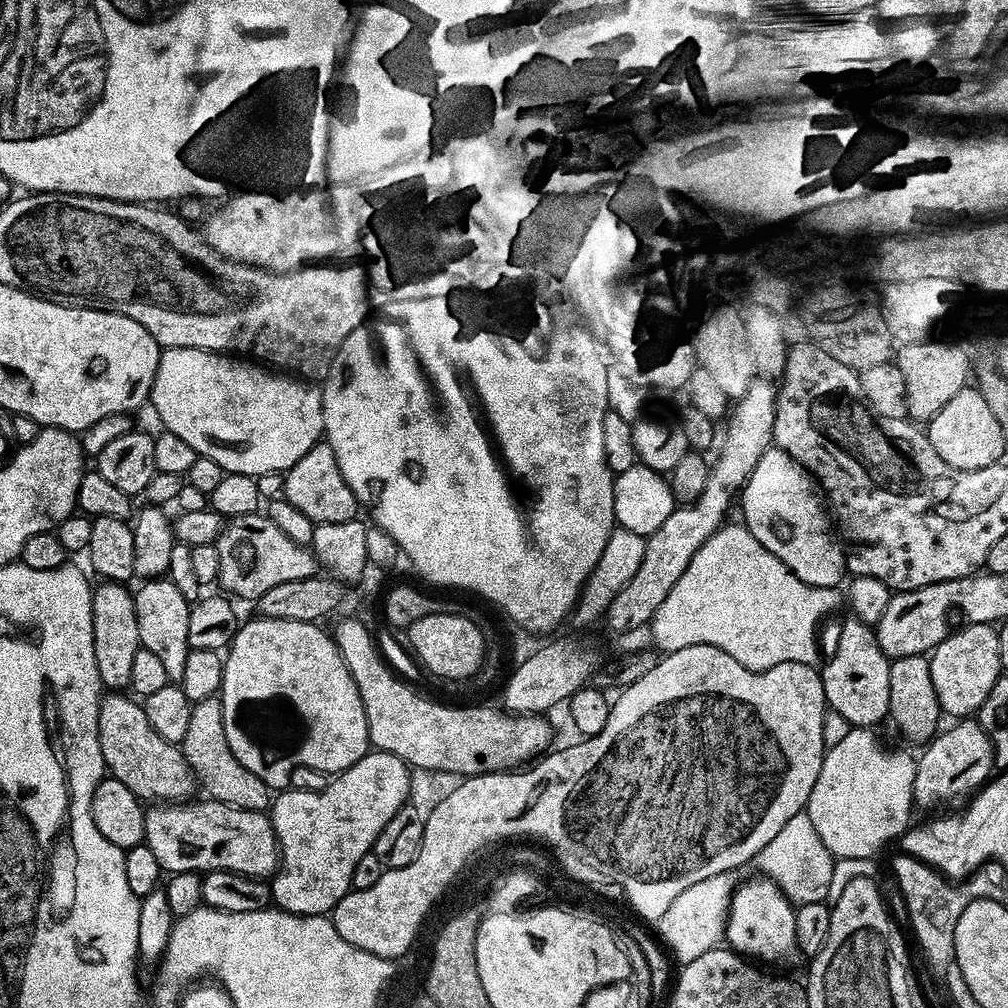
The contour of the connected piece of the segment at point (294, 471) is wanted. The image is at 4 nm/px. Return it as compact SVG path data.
M326 442L315 444L294 466L283 473L283 499L290 502L290 506L298 506L306 518L310 518L315 525L326 522L350 522L357 519L358 505L354 490L342 478L342 470L338 470L338 458L334 458L334 450Z

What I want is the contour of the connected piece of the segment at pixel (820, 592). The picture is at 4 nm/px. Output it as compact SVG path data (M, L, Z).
M725 523L690 558L690 564L678 582L670 590L666 602L658 606L650 621L652 640L661 648L661 653L677 652L691 644L716 644L718 650L726 650L734 662L755 672L778 666L782 662L802 662L815 665L816 623L824 612L832 612L842 604L842 596L836 588L819 588L802 582L782 563L743 523Z

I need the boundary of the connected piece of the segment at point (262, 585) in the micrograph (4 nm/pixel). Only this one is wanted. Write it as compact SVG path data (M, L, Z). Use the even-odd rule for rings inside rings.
M259 511L245 516L231 517L217 535L215 546L218 574L220 575L219 587L224 587L225 593L233 592L233 594L228 593L233 597L241 596L242 599L249 600L249 602L259 600L262 594L266 594L266 590L279 586L281 582L294 582L294 578L310 578L317 575L318 572L318 561L311 547L298 545L290 538L286 538L286 534L282 534L282 530L278 530L278 526L274 526L274 522L270 522L268 515L261 514Z

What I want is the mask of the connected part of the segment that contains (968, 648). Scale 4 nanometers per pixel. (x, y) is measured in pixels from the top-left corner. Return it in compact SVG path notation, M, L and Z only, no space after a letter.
M965 623L964 628L949 631L949 634L937 648L933 648L928 661L928 673L934 682L934 694L939 711L952 718L968 718L979 713L986 702L990 690L994 690L996 681L1002 675L1000 667L1000 633L991 624Z

